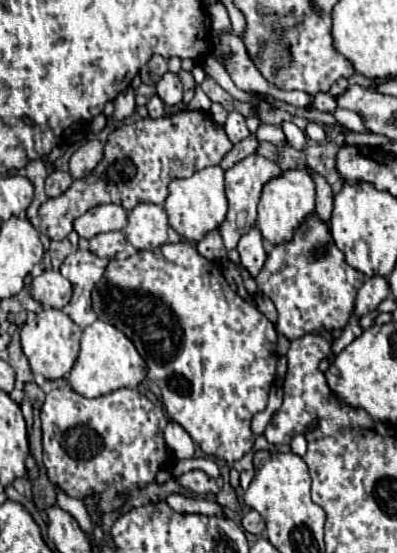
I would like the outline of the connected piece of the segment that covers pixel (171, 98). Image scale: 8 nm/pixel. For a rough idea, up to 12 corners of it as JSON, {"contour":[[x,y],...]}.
{"contour":[[167,71],[159,79],[157,95],[167,105],[179,103],[183,83]]}

